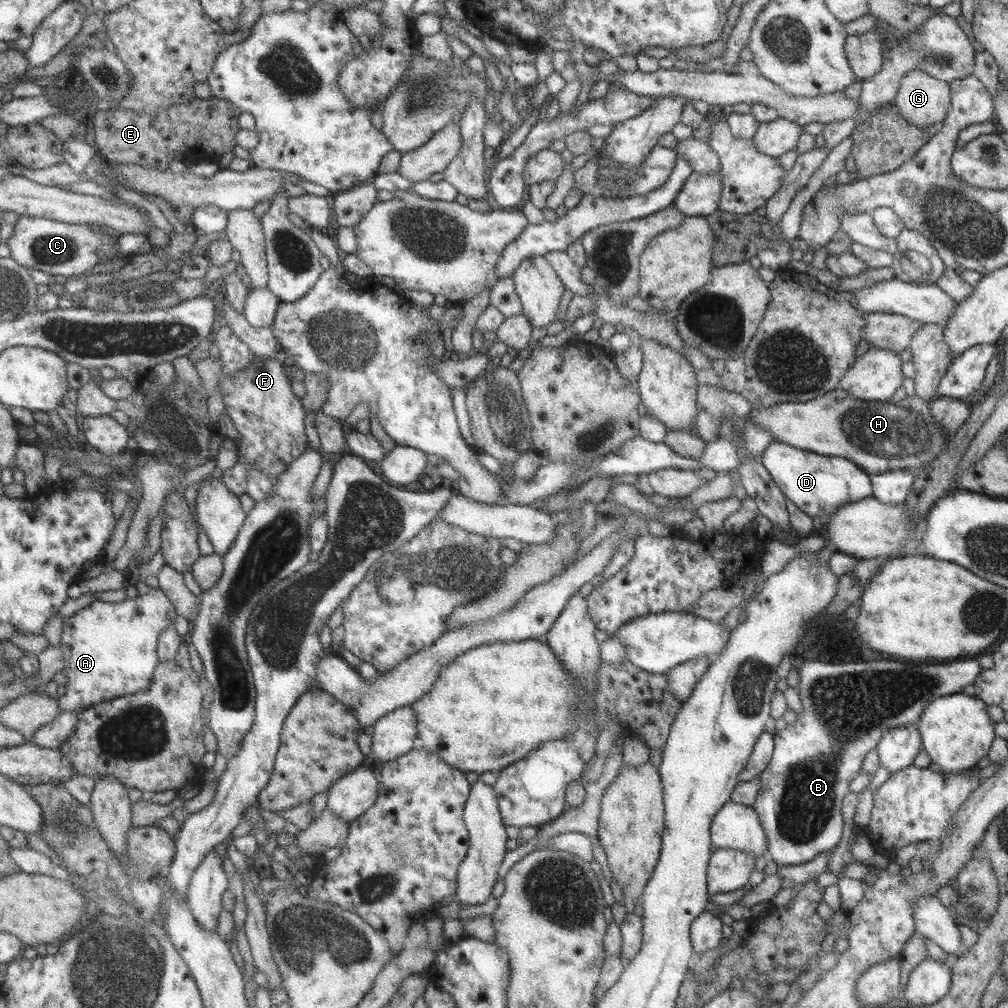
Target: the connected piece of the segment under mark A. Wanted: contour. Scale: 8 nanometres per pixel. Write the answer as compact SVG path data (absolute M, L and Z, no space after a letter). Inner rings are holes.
M143 580L136 582L137 597L121 602L94 600L75 614L63 617L59 646L67 678L65 694L57 697L59 711L87 709L103 700L145 691L159 662L156 657L158 636L174 626L176 610L167 596Z

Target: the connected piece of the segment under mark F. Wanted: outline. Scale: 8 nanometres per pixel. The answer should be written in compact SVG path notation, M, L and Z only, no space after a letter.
M253 357L245 366L242 366L242 369L236 370L233 374L223 377L218 381L219 394L221 395L224 404L224 413L231 419L238 434L238 456L236 463L231 466L231 468L227 468L227 470L222 472L220 482L223 483L229 489L229 492L232 492L236 497L240 497L246 493L247 469L255 469L255 471L259 471L259 473L267 476L267 478L273 481L277 478L277 475L281 475L281 471L285 470L290 462L293 462L293 460L309 447L305 434L303 433L303 418L305 417L306 412L300 398L295 396L291 391L291 379L292 377L288 374L285 365L277 361L277 359Z

